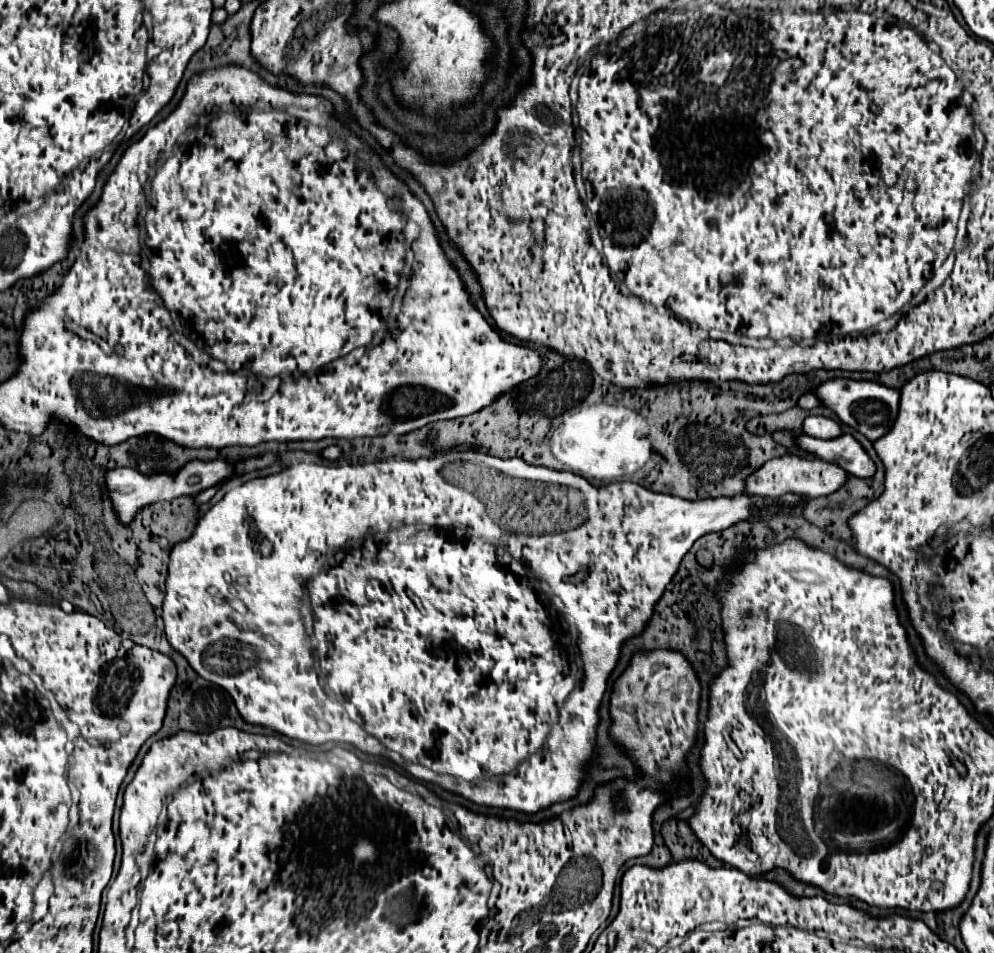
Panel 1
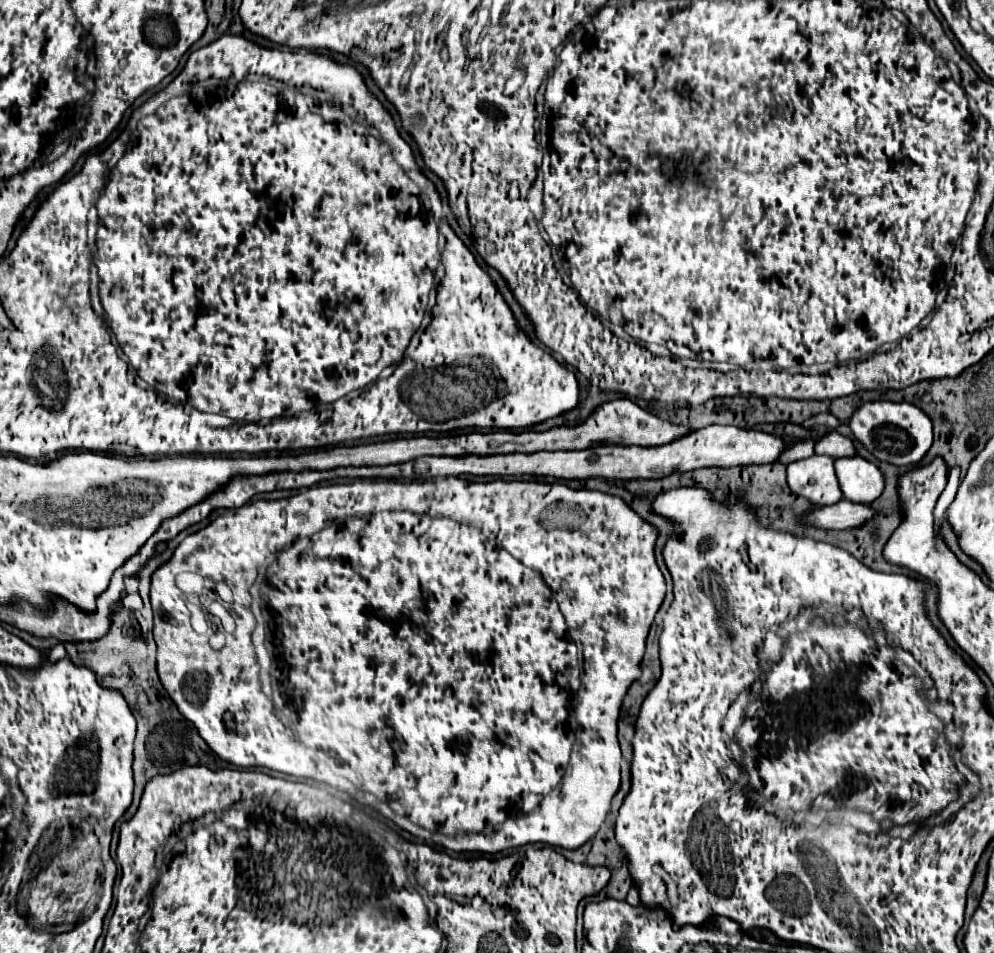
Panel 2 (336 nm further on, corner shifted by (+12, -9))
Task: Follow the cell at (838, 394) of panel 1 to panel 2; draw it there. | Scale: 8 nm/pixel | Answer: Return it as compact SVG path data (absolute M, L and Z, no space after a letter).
M889 400L867 402L855 410L855 414L849 420L849 426L855 438L875 458L895 466L917 464L927 454L933 442L933 424L929 416L921 412L917 406L911 406L909 402L889 402Z

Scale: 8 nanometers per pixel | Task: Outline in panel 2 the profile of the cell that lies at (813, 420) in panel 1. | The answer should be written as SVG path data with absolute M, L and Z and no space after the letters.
M829 432L815 444L815 454L825 454L831 458L849 458L855 456L855 446L849 438L841 436L839 432Z

